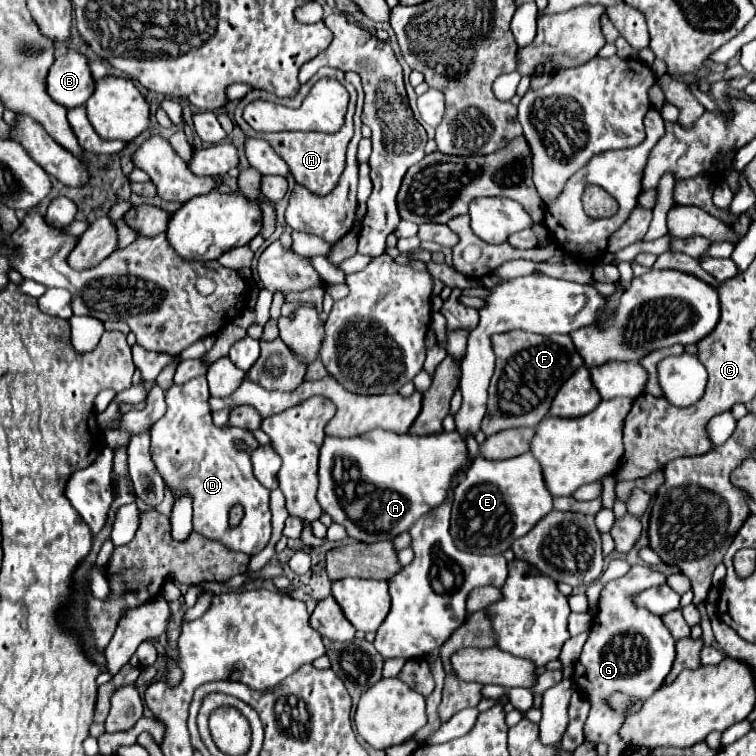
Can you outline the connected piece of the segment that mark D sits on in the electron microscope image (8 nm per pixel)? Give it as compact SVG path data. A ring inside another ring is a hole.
M197 376L181 386L171 386L165 394L167 412L153 424L151 432L151 452L157 472L163 476L165 484L171 488L173 498L189 496L193 498L193 530L213 538L223 540L227 548L257 554L271 538L271 510L269 510L269 490L253 476L251 452L259 446L255 436L238 427L217 428L211 422L209 412L209 390L205 376ZM233 438L241 438L249 450L237 452L233 448ZM241 504L245 516L235 530L229 530L227 518L231 506Z

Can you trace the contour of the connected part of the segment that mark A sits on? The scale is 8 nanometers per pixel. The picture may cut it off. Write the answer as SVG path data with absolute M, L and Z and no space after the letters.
M371 430L355 438L327 436L319 454L319 492L317 500L335 524L345 526L347 534L359 542L393 540L407 532L421 516L441 506L449 498L451 480L471 466L469 452L461 434L439 432L429 436L395 434L387 430Z

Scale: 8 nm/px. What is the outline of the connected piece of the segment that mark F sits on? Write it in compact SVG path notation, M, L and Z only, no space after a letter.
M511 330L495 334L491 342L497 356L497 366L489 386L487 414L481 422L481 430L485 432L485 436L493 436L507 428L537 426L549 414L551 402L561 384L579 366L583 366L583 358L575 350L571 336L539 336L523 330Z

